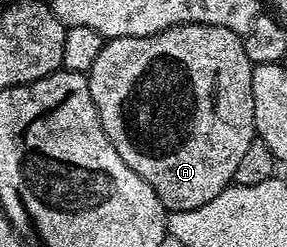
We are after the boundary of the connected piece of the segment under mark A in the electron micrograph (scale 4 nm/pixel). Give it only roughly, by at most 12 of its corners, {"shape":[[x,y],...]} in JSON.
{"shape":[[242,36],[106,39],[87,73],[115,153],[169,211],[253,144]]}

